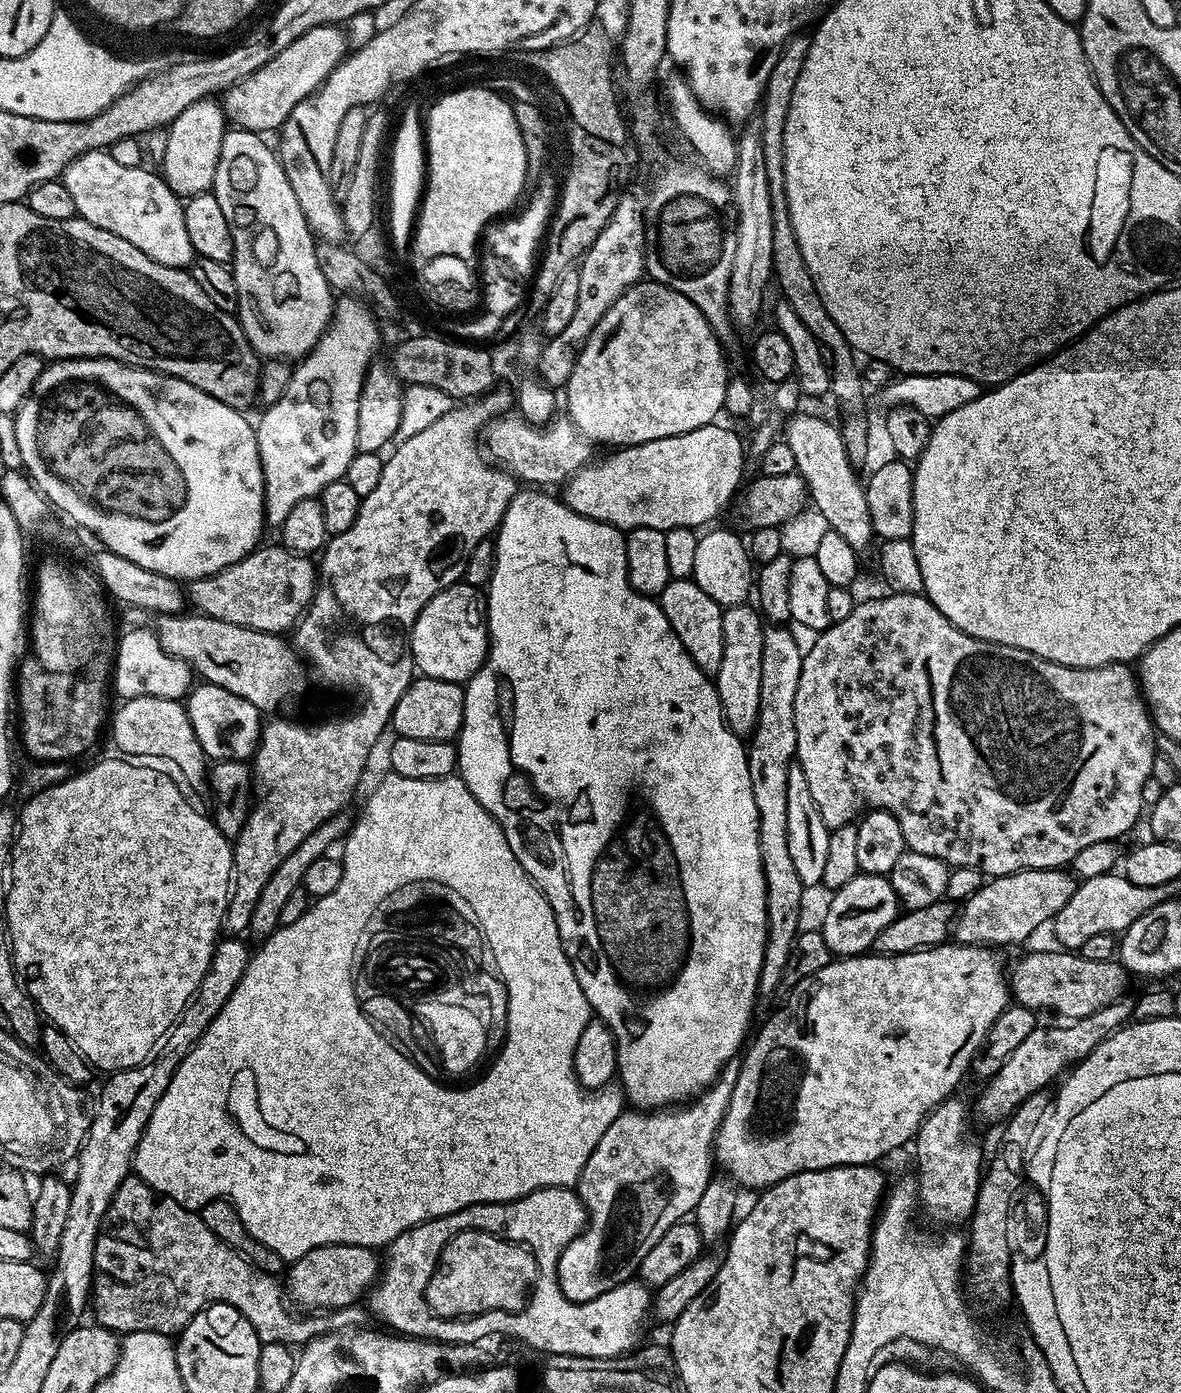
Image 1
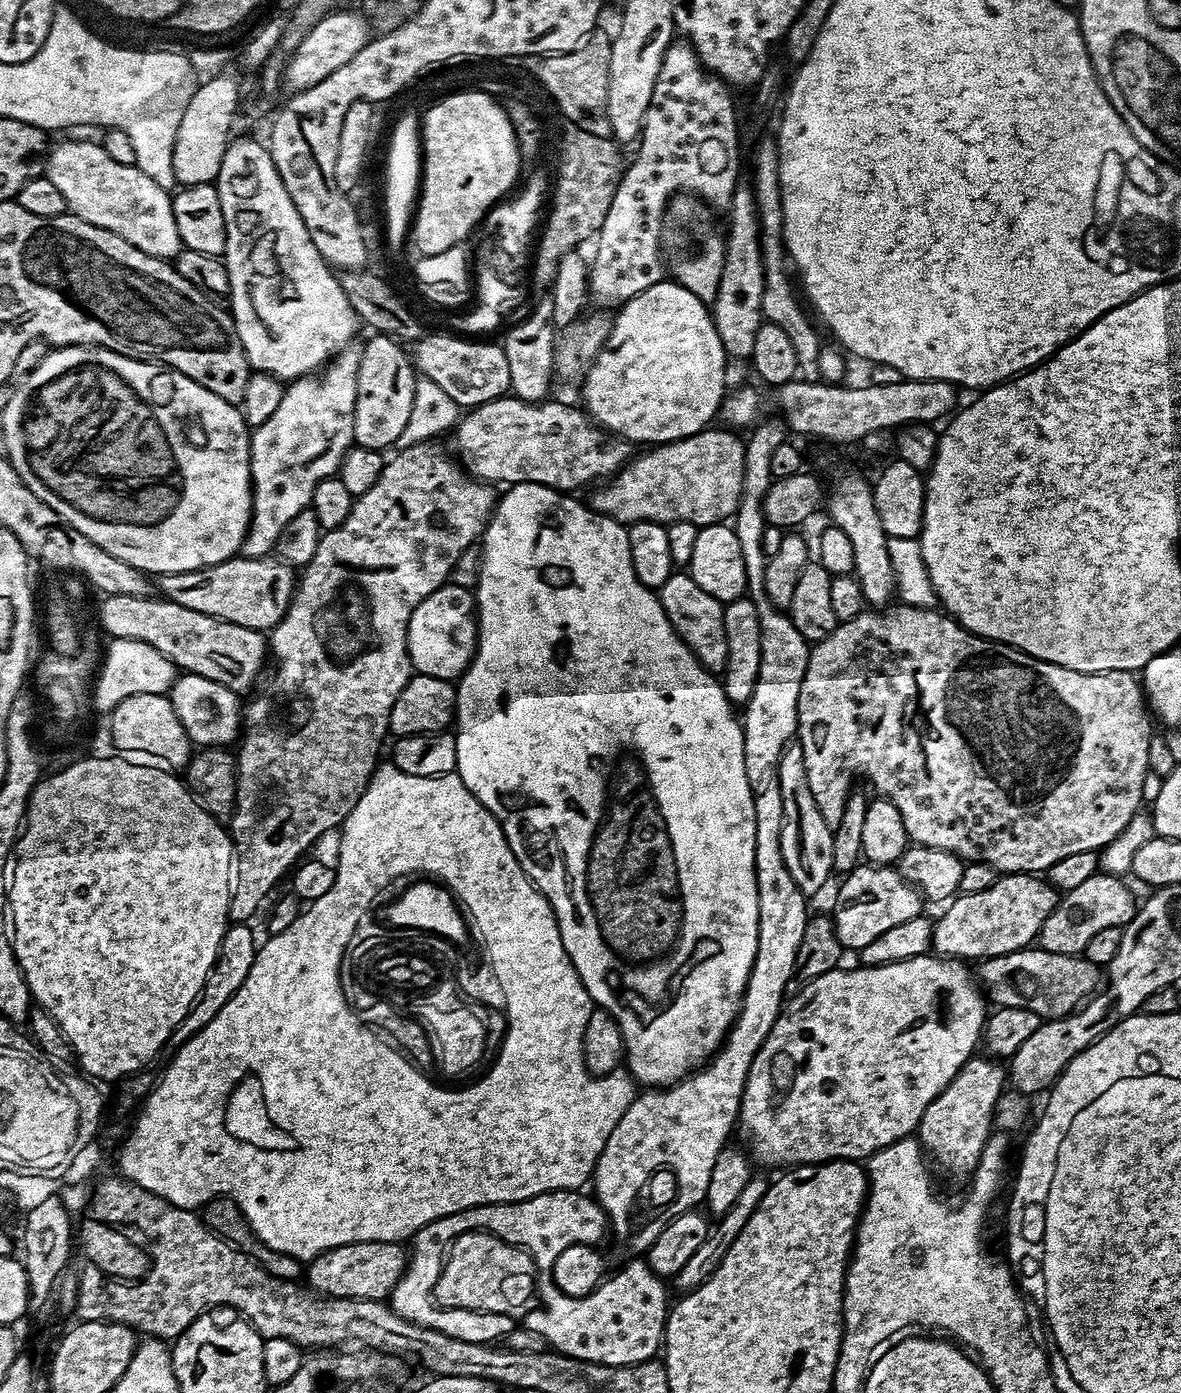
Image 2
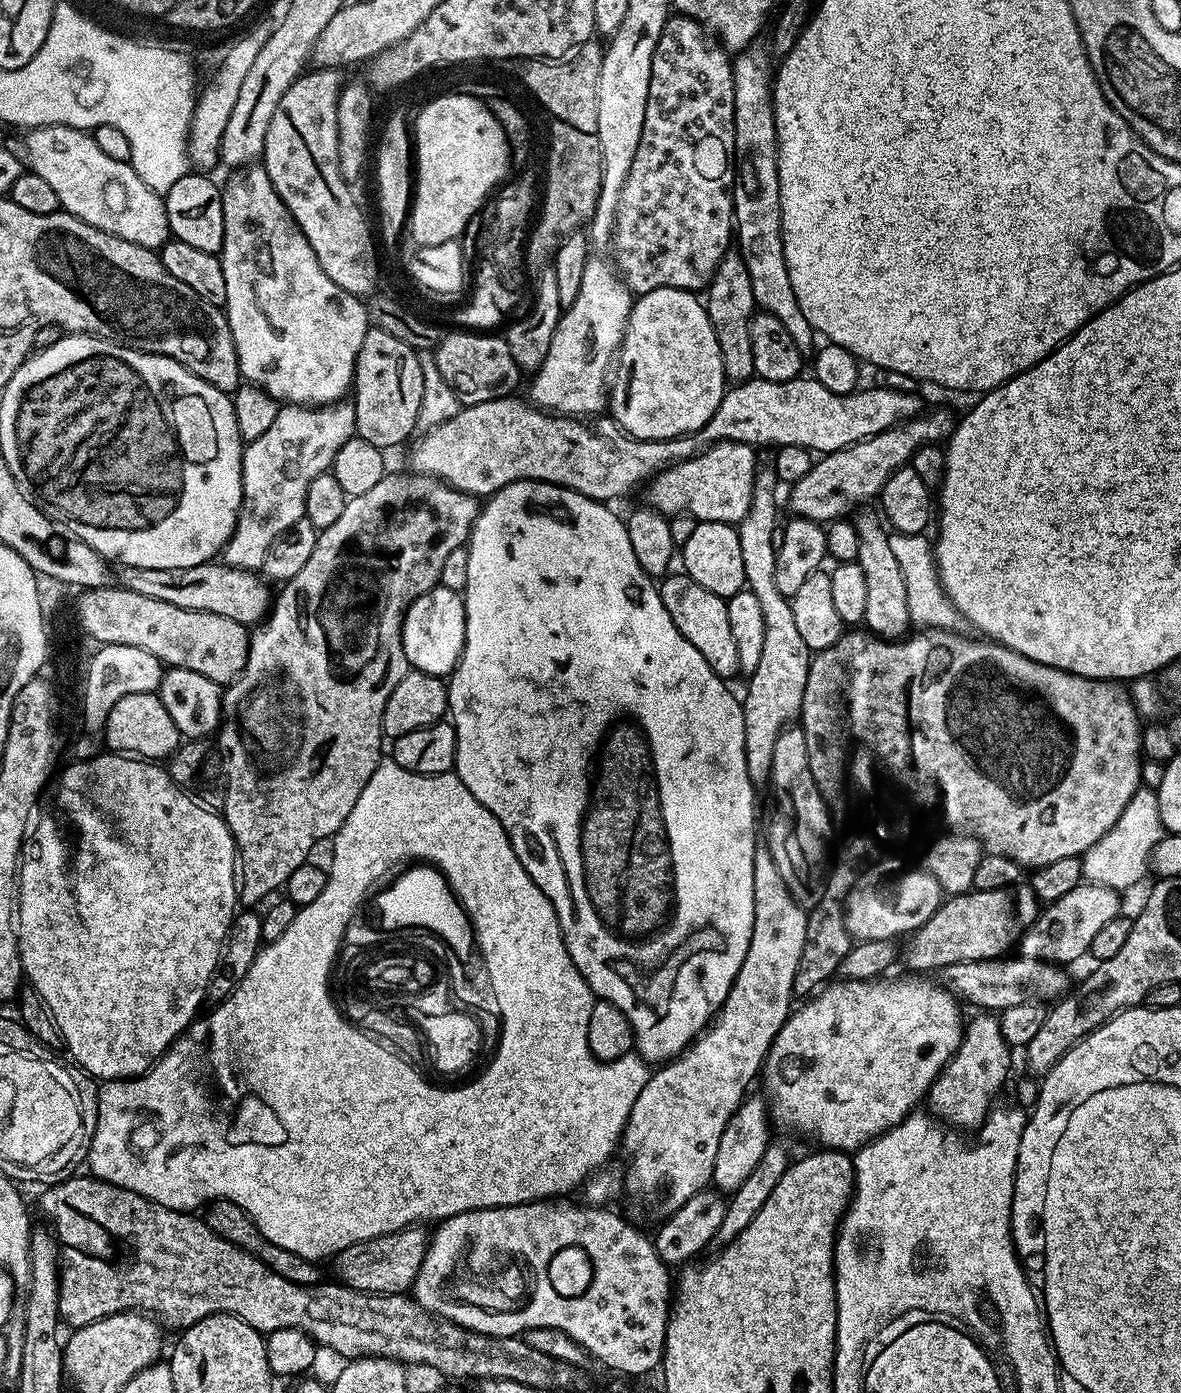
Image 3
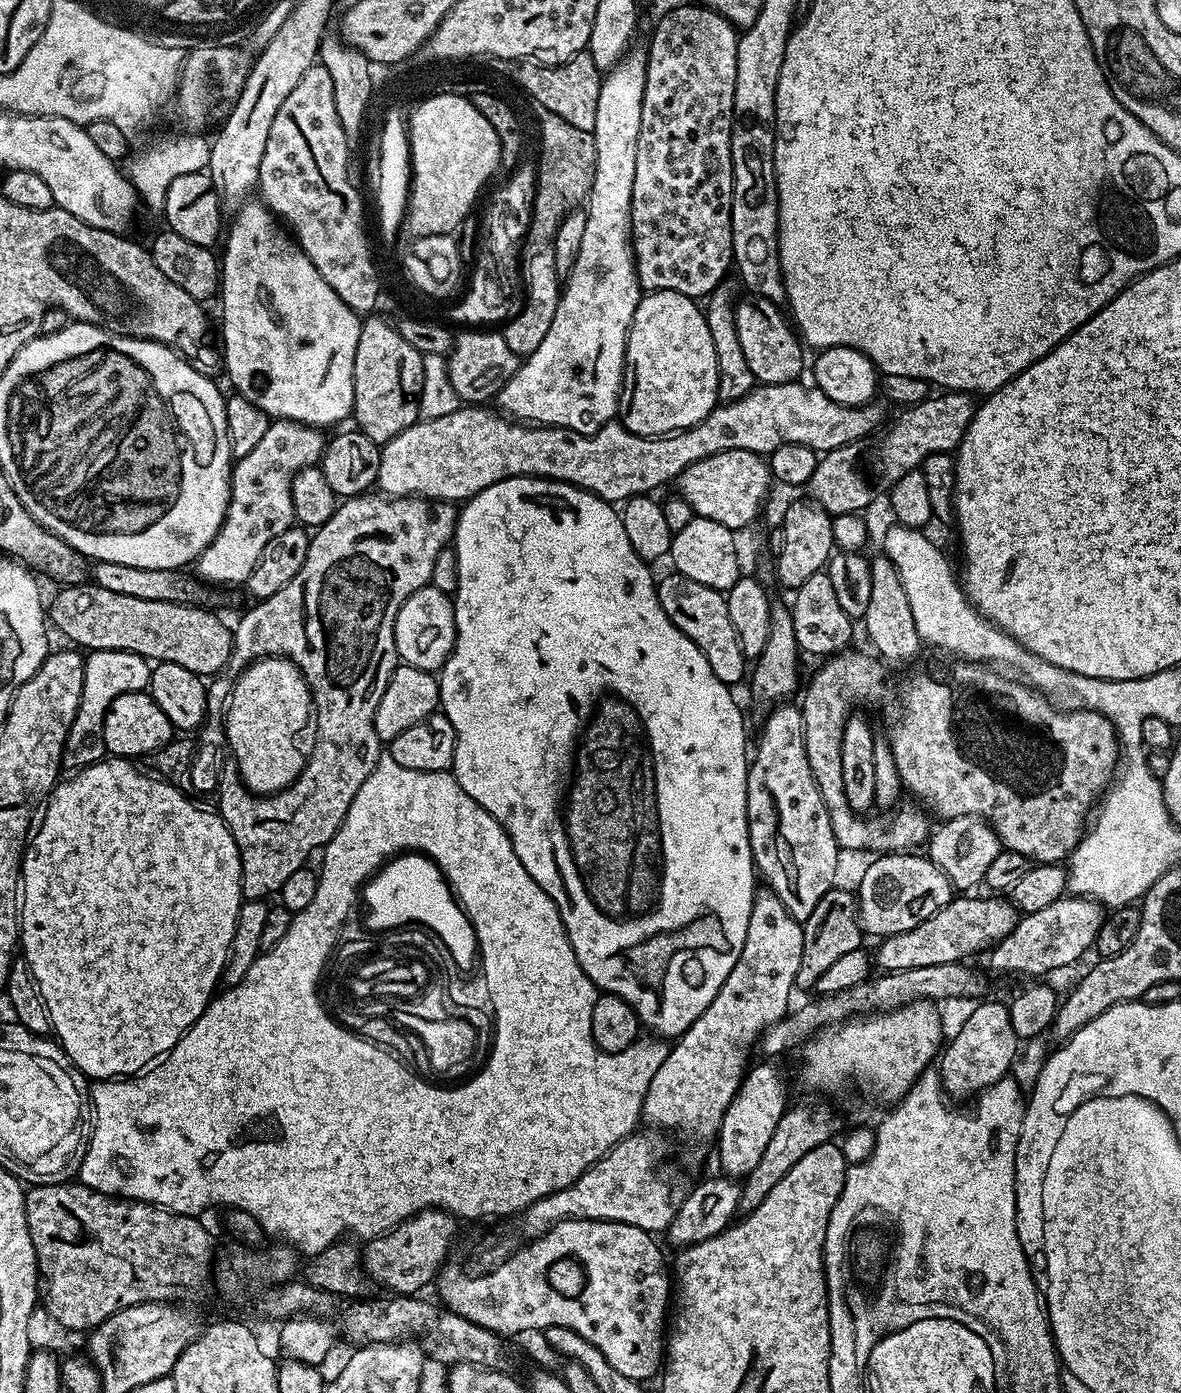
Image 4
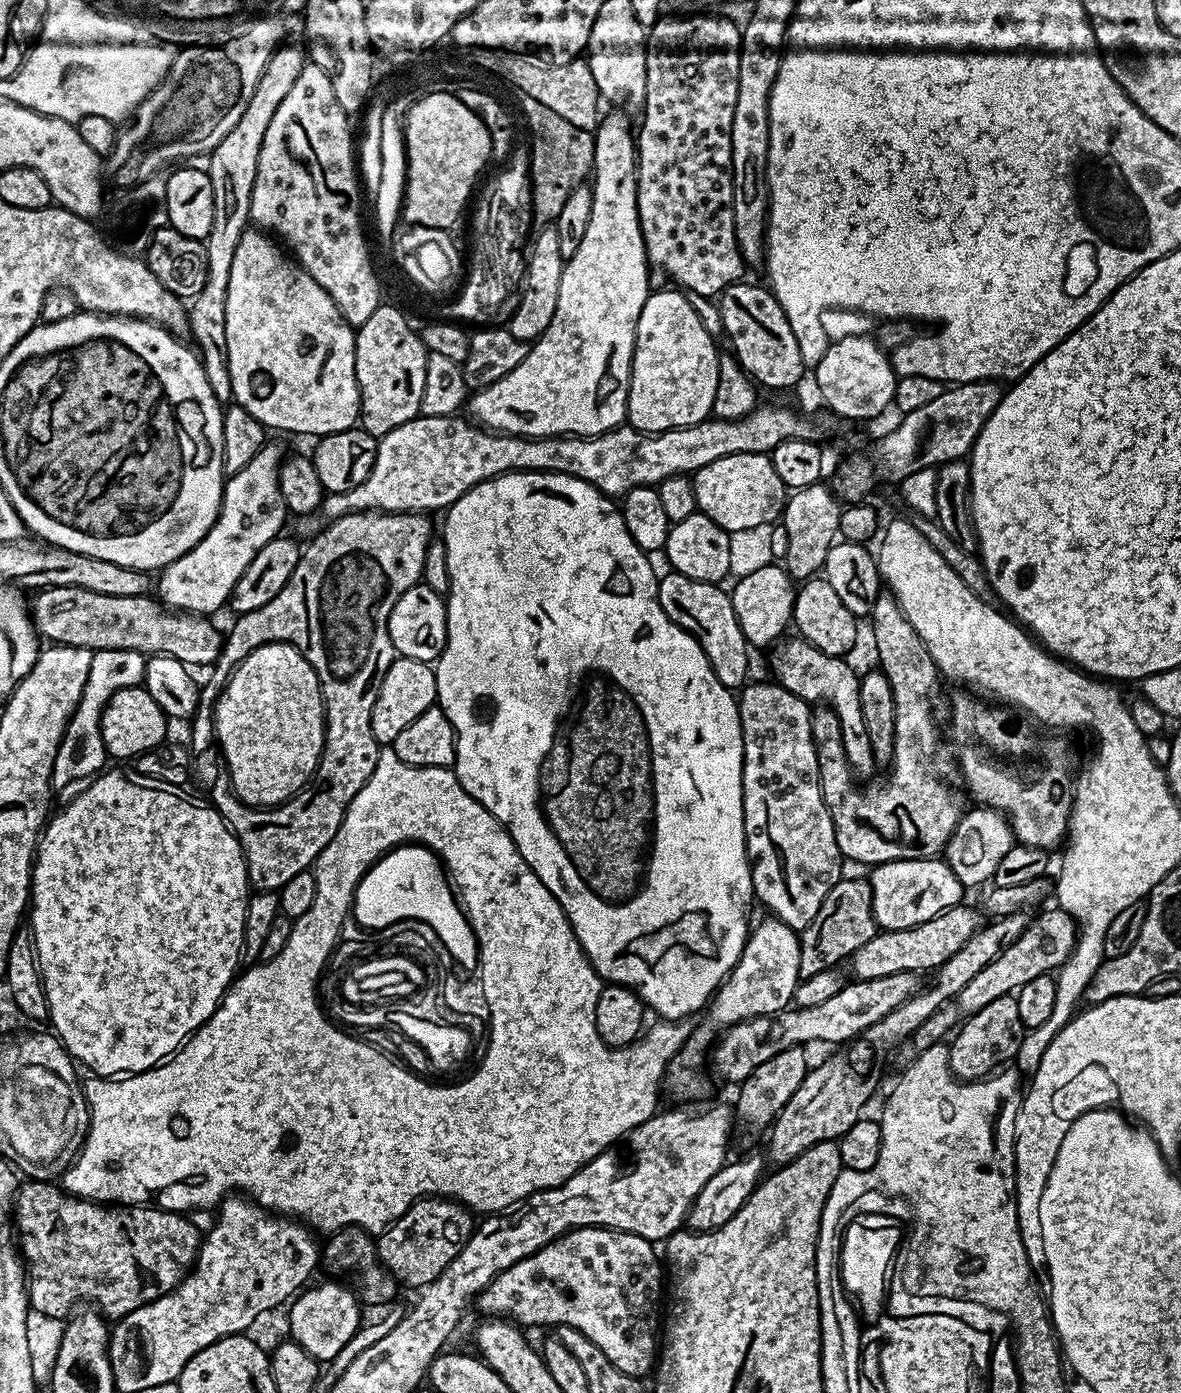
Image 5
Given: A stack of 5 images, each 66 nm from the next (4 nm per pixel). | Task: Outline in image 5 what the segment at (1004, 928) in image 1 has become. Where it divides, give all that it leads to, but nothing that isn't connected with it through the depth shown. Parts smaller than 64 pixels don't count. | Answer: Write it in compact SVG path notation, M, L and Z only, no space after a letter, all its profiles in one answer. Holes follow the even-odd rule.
M961 902L955 904L950 910L946 910L942 914L938 914L934 918L930 918L930 922L922 922L913 928L906 930L894 930L893 932L877 931L874 938L870 938L870 942L866 942L866 946L862 946L862 950L858 950L852 955L850 967L852 967L852 976L858 980L869 980L870 978L882 978L886 974L898 974L899 972L915 972L917 974L931 973L933 970L945 964L954 954L958 954L958 950L962 950L962 946L966 946L966 942L973 934L981 928L981 913L975 912L972 908L967 908L967 903Z

